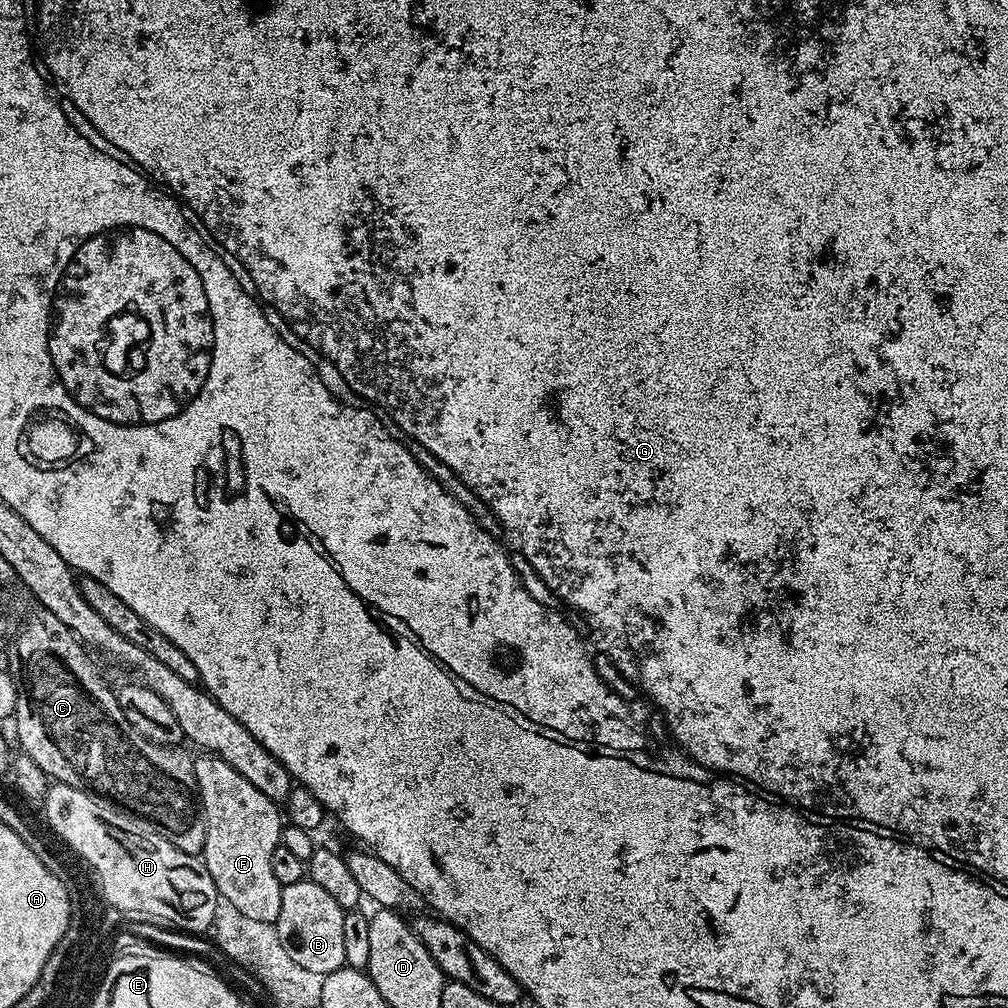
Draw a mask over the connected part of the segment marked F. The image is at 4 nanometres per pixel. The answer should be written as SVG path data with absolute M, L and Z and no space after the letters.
M200 754L193 759L192 765L206 818L202 859L210 878L214 878L219 899L231 902L249 918L275 924L283 892L278 878L274 878L274 869L270 867L270 858L282 842L282 812L277 801L246 782L246 778L222 762L222 758Z

